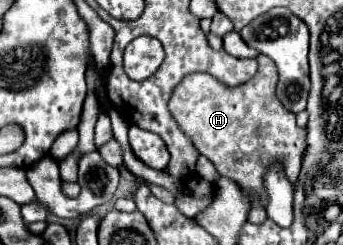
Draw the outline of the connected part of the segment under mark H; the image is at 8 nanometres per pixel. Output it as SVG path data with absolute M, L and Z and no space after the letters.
M263 54L257 58L257 62L259 62L257 74L247 84L241 84L239 88L227 88L225 84L219 84L209 74L185 76L179 82L179 86L175 88L169 108L171 108L171 114L175 116L175 120L179 122L179 126L187 132L187 136L191 136L197 150L215 164L217 172L221 176L231 178L245 192L249 202L251 202L251 194L257 194L261 206L265 208L267 206L267 192L263 186L263 174L267 172L267 168L271 164L275 164L275 162L283 164L287 180L295 186L299 180L301 162L303 162L303 156L307 150L307 130L299 128L295 124L295 114L289 112L287 108L283 108L283 104L279 102L279 98L275 94L277 82L279 82L275 62Z

